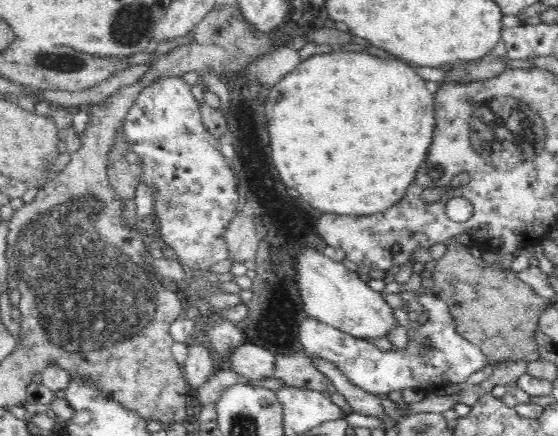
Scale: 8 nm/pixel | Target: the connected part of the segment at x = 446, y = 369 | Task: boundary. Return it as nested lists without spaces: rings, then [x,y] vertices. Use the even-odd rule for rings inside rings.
[[[435,293],[421,294],[419,304],[427,310],[427,321],[419,324],[403,349],[393,347],[381,351],[367,340],[339,331],[310,316],[299,325],[299,338],[305,352],[337,364],[355,384],[369,393],[387,395],[399,389],[415,389],[426,395],[447,385],[467,385],[469,375],[481,371],[489,362],[488,358],[479,347],[457,334],[449,305]]]

